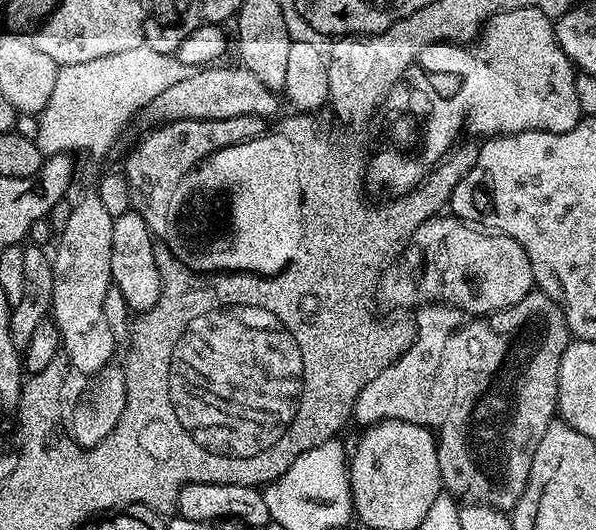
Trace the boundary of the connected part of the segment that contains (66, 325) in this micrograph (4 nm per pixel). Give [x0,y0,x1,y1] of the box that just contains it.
[50,196,117,370]

